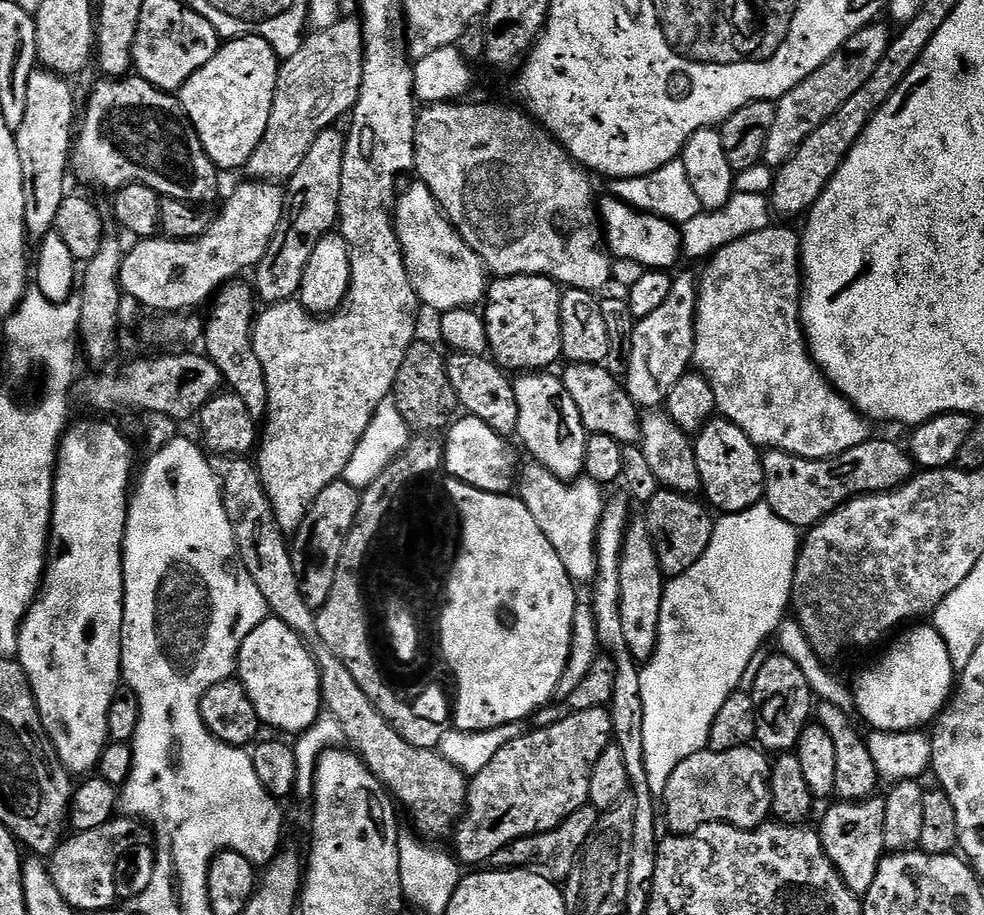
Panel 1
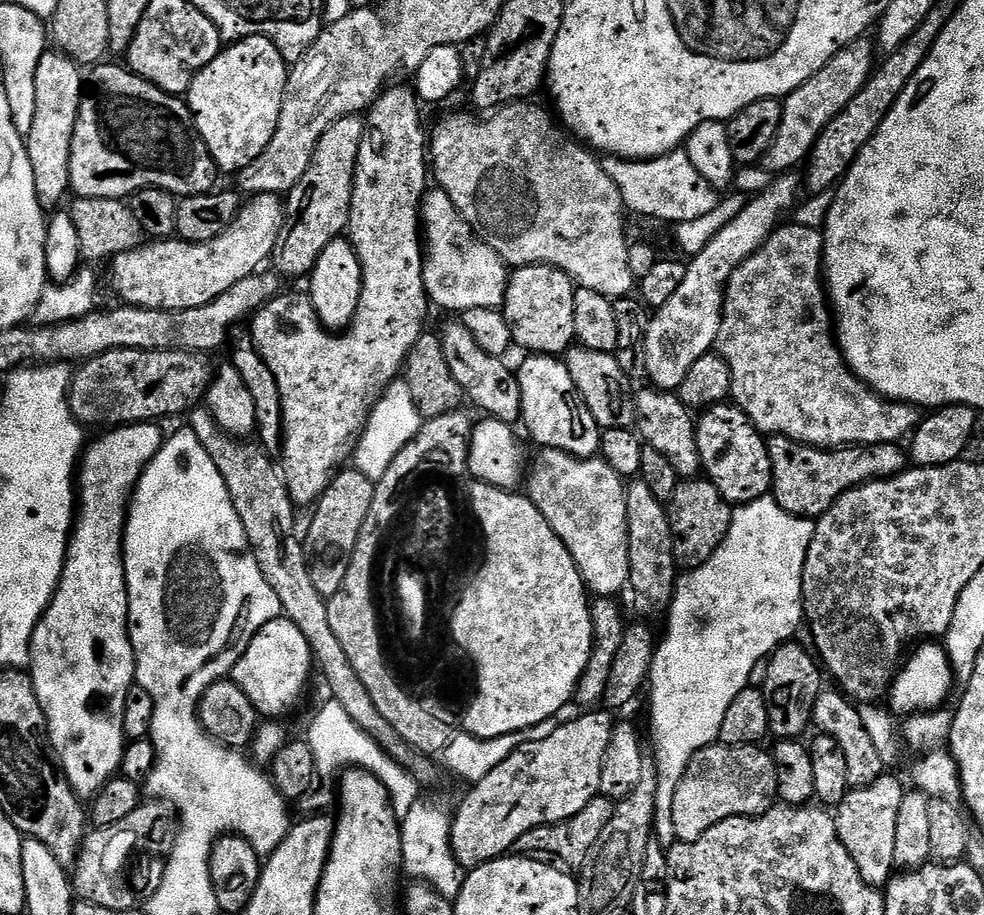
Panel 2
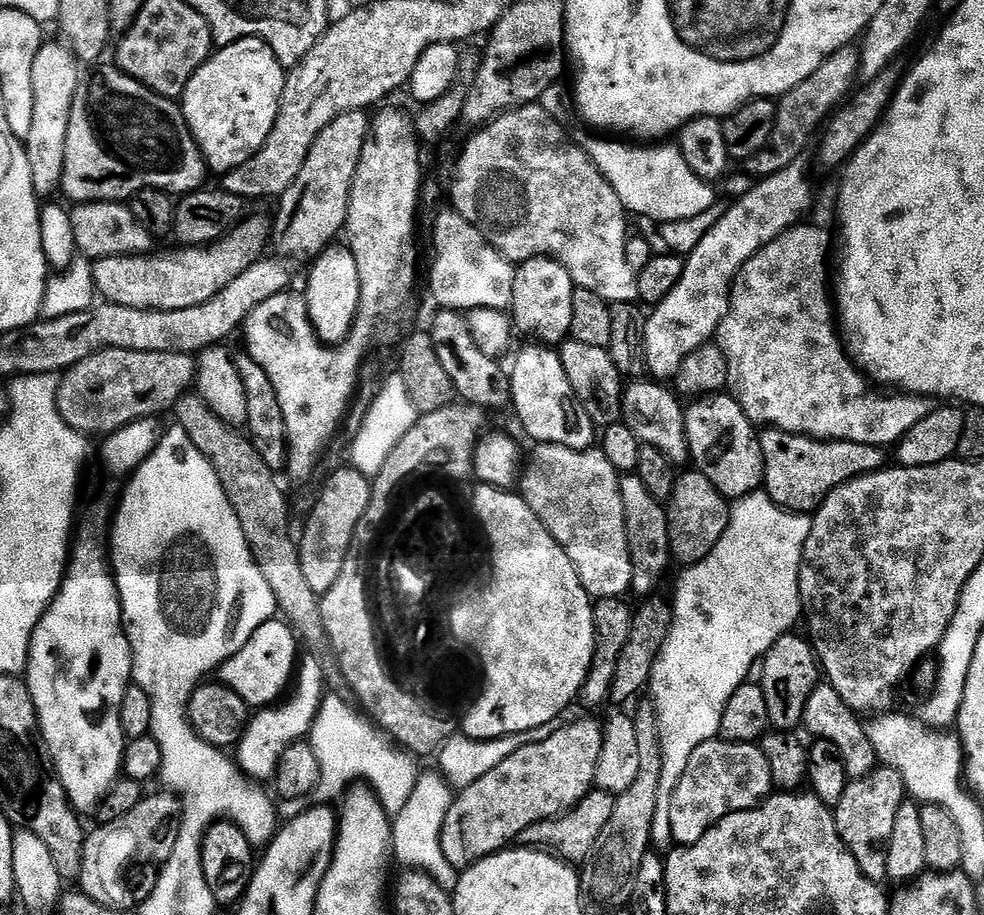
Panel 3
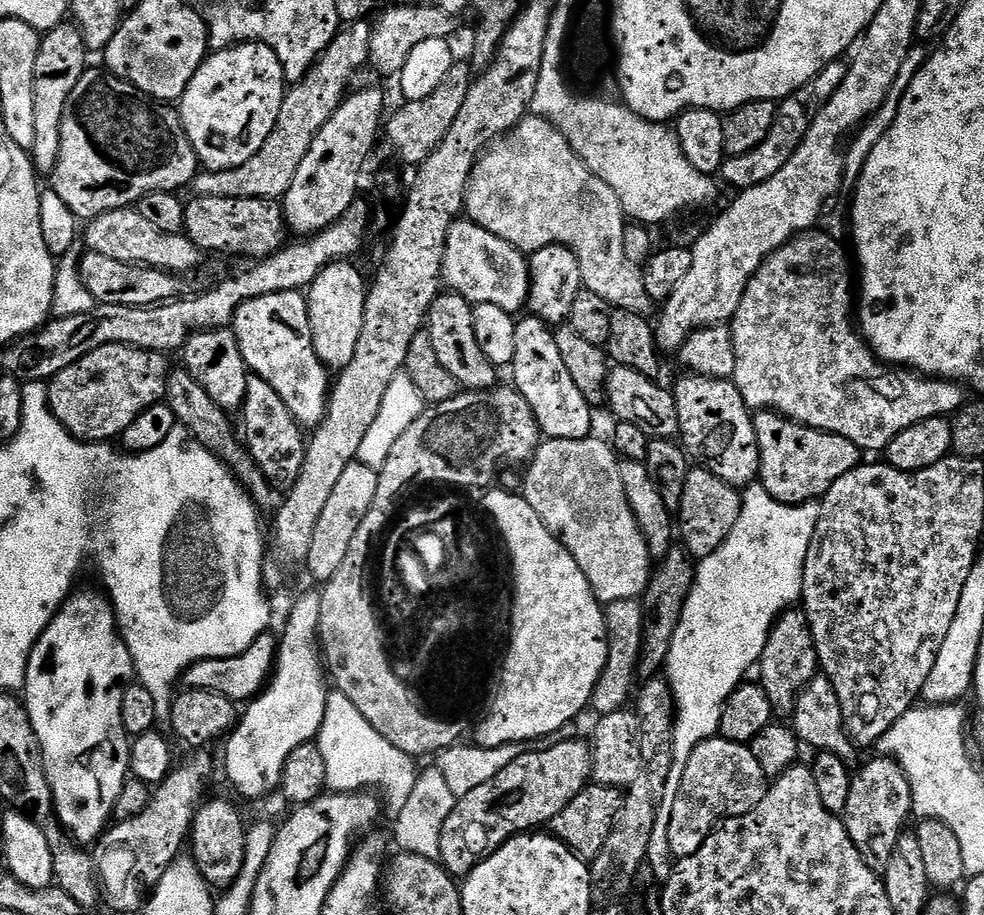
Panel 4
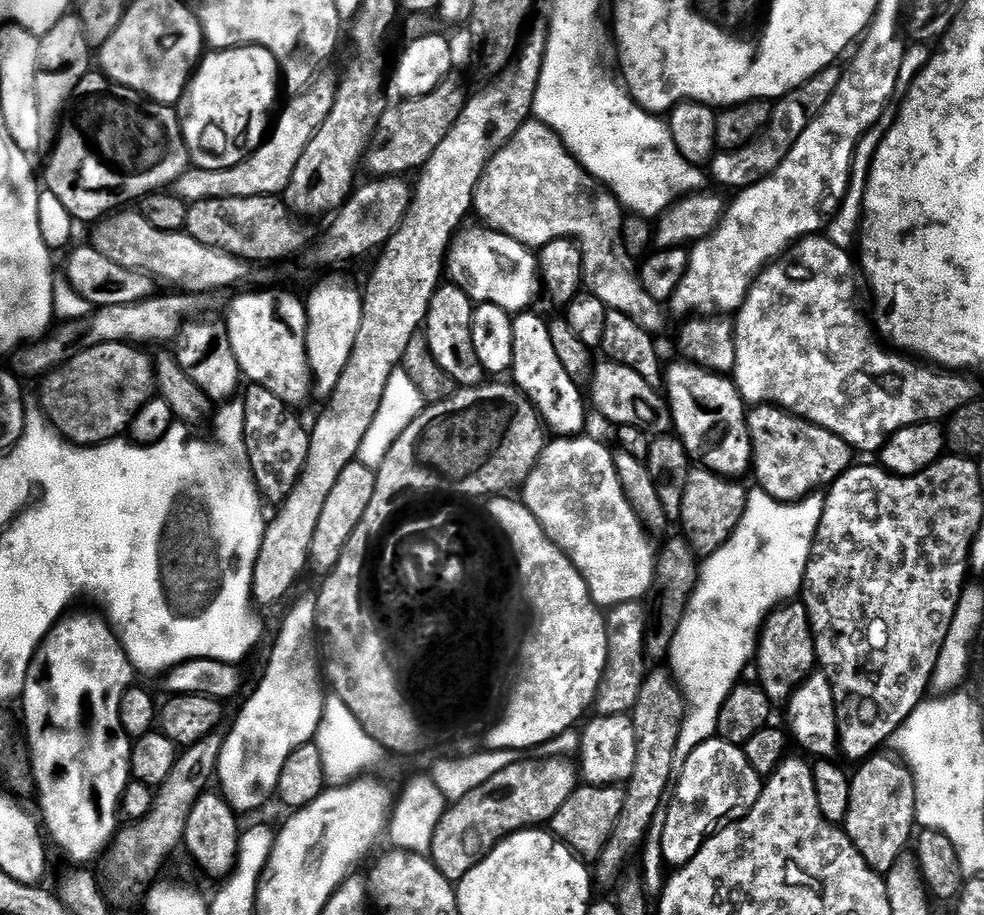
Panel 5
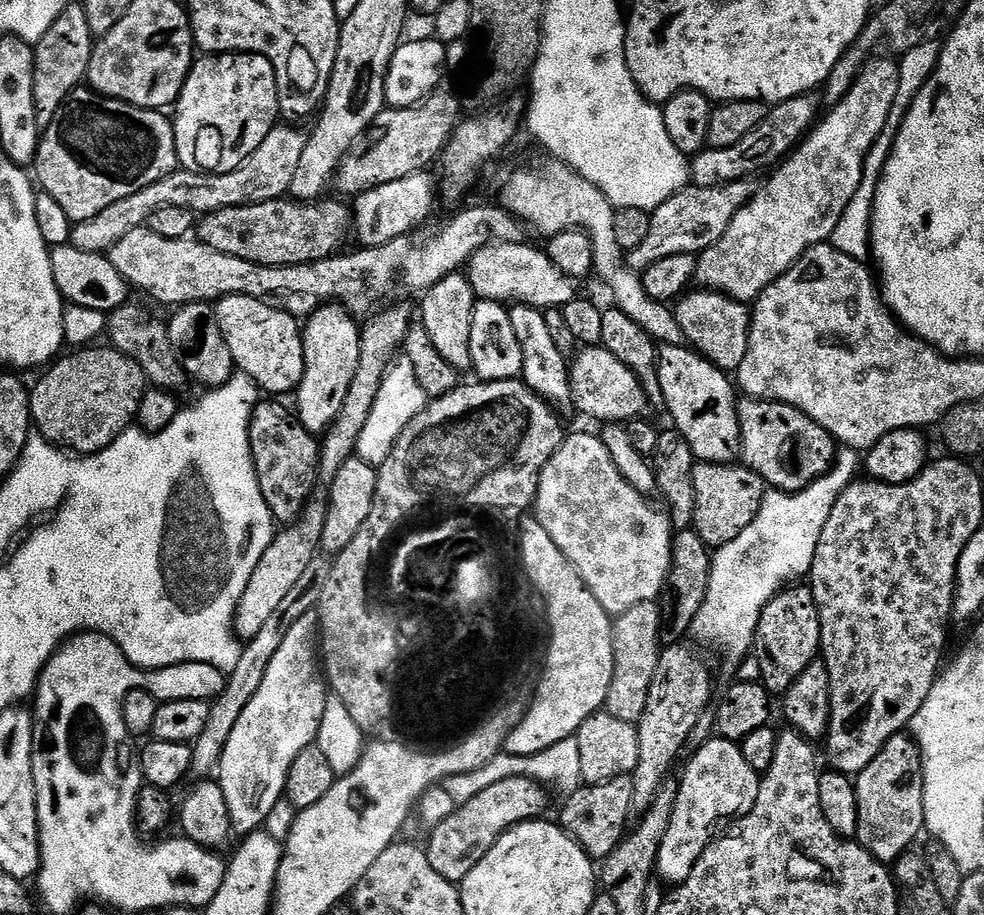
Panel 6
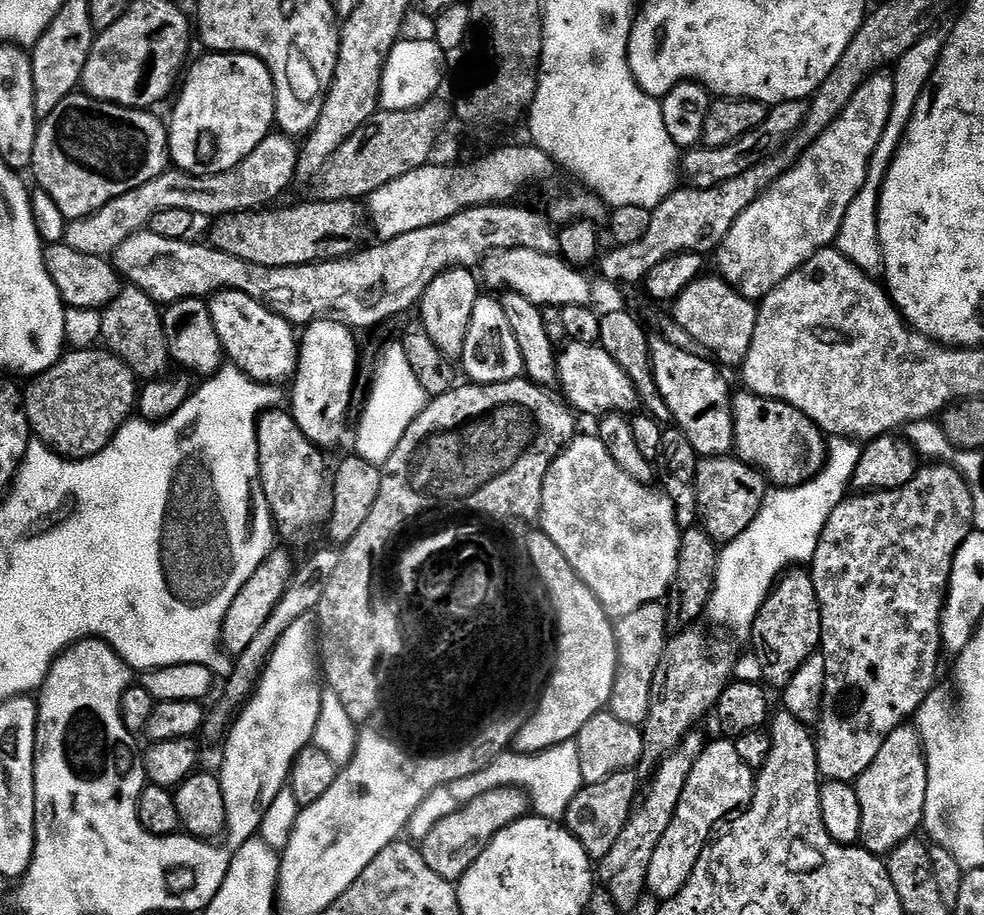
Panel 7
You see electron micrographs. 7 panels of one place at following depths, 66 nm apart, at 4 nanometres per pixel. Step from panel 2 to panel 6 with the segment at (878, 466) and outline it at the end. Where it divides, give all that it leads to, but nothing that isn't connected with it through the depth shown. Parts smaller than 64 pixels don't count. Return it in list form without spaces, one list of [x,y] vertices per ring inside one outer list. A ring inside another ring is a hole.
[[[744,398],[736,413],[740,423],[740,456],[745,468],[757,472],[769,489],[801,492],[832,470],[838,455],[837,441],[802,410],[777,400]]]

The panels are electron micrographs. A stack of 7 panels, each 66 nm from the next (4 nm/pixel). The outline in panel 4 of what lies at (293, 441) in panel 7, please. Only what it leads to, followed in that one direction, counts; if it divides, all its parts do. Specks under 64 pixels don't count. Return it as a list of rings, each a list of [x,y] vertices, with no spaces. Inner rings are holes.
[[[261,376],[248,377],[242,415],[244,415],[242,443],[252,456],[252,461],[260,467],[262,474],[271,482],[273,488],[277,490],[292,488],[300,477],[308,449],[305,429],[292,417],[286,402],[278,398],[278,390],[274,390],[274,386],[267,384]]]

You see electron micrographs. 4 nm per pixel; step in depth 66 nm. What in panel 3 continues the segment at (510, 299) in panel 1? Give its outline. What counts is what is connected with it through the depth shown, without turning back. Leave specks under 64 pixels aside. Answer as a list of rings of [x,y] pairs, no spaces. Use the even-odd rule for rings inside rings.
[[[535,256],[523,261],[516,268],[514,294],[510,319],[517,329],[534,332],[541,341],[550,346],[569,339],[574,322],[574,294],[577,286],[567,266],[551,256]]]

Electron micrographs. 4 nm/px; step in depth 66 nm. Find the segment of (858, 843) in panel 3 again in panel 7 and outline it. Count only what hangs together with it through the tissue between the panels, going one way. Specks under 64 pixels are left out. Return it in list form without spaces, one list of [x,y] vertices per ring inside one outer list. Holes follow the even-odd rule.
[[[908,722],[895,728],[886,738],[886,742],[882,742],[882,750],[878,750],[878,758],[874,758],[874,762],[870,762],[870,766],[866,766],[863,774],[854,781],[854,787],[858,794],[858,806],[862,810],[859,843],[867,852],[884,858],[903,840],[913,839],[921,831],[924,822],[927,796],[927,758],[918,728]]]

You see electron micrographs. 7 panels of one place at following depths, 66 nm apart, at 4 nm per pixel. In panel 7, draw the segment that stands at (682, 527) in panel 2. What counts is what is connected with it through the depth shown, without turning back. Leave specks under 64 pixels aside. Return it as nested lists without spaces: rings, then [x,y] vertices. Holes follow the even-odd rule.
[[[709,456],[696,465],[696,493],[700,507],[702,527],[710,534],[717,545],[729,544],[758,514],[766,495],[766,477],[758,468],[745,464],[739,458]]]

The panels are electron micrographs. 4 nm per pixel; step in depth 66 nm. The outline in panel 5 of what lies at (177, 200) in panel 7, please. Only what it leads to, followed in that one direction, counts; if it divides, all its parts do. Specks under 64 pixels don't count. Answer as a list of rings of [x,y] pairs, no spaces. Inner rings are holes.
[[[321,79],[304,93],[295,95],[292,102],[285,106],[284,113],[277,115],[274,127],[264,143],[246,157],[243,162],[226,170],[202,170],[195,166],[189,167],[176,179],[175,195],[188,201],[189,205],[203,200],[216,198],[254,198],[255,196],[279,197],[288,188],[290,178],[298,166],[302,154],[306,154],[306,146],[318,134],[322,122],[330,114],[336,97],[336,84],[333,81]]]

